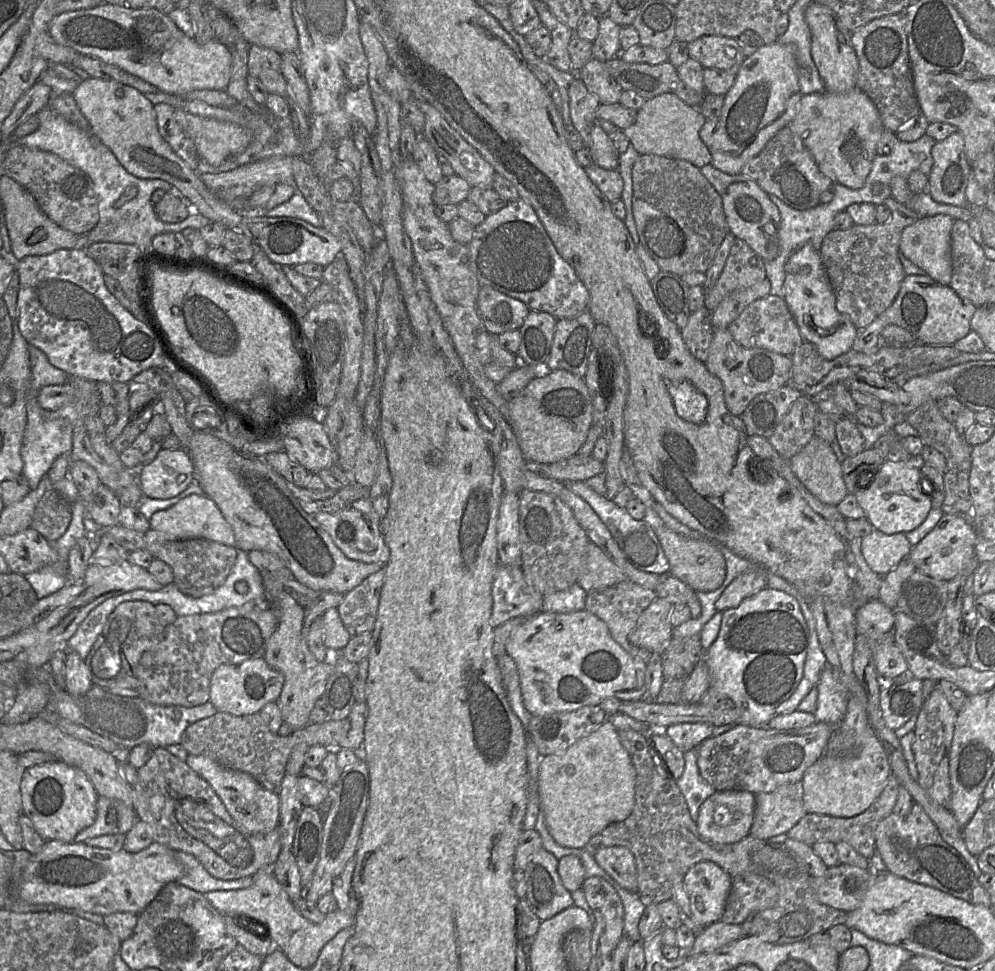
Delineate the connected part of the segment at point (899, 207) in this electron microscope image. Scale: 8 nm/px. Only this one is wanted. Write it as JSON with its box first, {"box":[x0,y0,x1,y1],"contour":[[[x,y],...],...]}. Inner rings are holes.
{"box":[820,197,924,329],"contour":[[[892,197],[885,199],[883,204],[891,211],[891,216],[885,223],[854,224],[846,230],[833,230],[824,237],[820,247],[822,263],[835,293],[836,309],[847,315],[858,329],[868,326],[896,299],[906,276],[899,259],[899,241],[902,231],[916,220],[924,218]]]}

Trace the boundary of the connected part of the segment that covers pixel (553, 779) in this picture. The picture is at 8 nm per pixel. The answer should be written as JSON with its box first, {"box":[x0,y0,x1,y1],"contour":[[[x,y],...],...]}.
{"box":[538,720,635,848],"contour":[[[609,720],[565,751],[542,757],[538,775],[540,810],[552,837],[563,847],[584,848],[594,835],[608,825],[627,819],[635,805],[635,778],[635,769],[621,744],[619,731]]]}

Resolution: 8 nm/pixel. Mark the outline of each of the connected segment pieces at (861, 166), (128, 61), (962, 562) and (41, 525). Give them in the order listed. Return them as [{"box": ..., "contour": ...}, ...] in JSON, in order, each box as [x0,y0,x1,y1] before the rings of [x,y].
[{"box":[789,87,884,189],"contour":[[[855,87],[846,93],[821,91],[802,95],[789,126],[810,152],[820,172],[833,184],[850,189],[864,185],[884,130],[877,108],[865,93]]]},{"box":[48,3,232,97],"contour":[[[102,3],[89,9],[71,10],[57,14],[50,22],[48,33],[60,45],[76,52],[115,65],[127,73],[153,84],[160,92],[183,97],[193,90],[226,91],[231,76],[232,55],[229,48],[216,40],[198,44],[187,37],[167,15],[153,8],[132,9]]]},{"box":[906,513,976,581],"contour":[[[944,513],[934,528],[912,547],[906,558],[914,564],[917,571],[935,579],[949,581],[974,558],[975,542],[976,534],[971,522]]]},{"box":[30,485,71,543],"contour":[[[52,485],[38,502],[30,527],[47,541],[54,543],[65,533],[71,518],[71,503],[65,500]]]}]

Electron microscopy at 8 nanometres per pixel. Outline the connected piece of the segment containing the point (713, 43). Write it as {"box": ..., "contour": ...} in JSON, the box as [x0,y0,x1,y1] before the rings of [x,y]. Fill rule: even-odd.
{"box":[688,35,746,74],"contour":[[[706,35],[689,43],[688,53],[703,68],[721,69],[737,74],[746,56],[737,38]]]}

